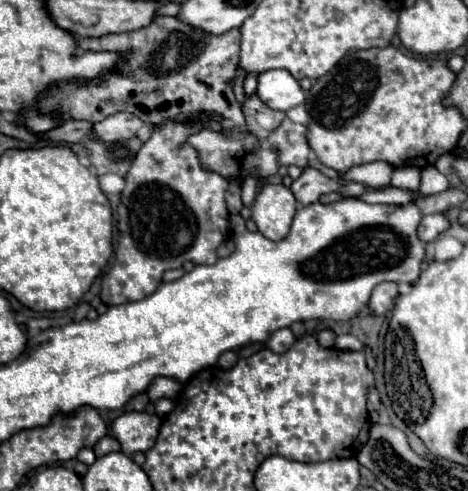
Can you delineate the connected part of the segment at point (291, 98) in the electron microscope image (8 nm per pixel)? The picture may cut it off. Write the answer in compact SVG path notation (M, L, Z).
M266 70L258 78L258 96L276 110L290 110L306 100L300 82L288 70Z

